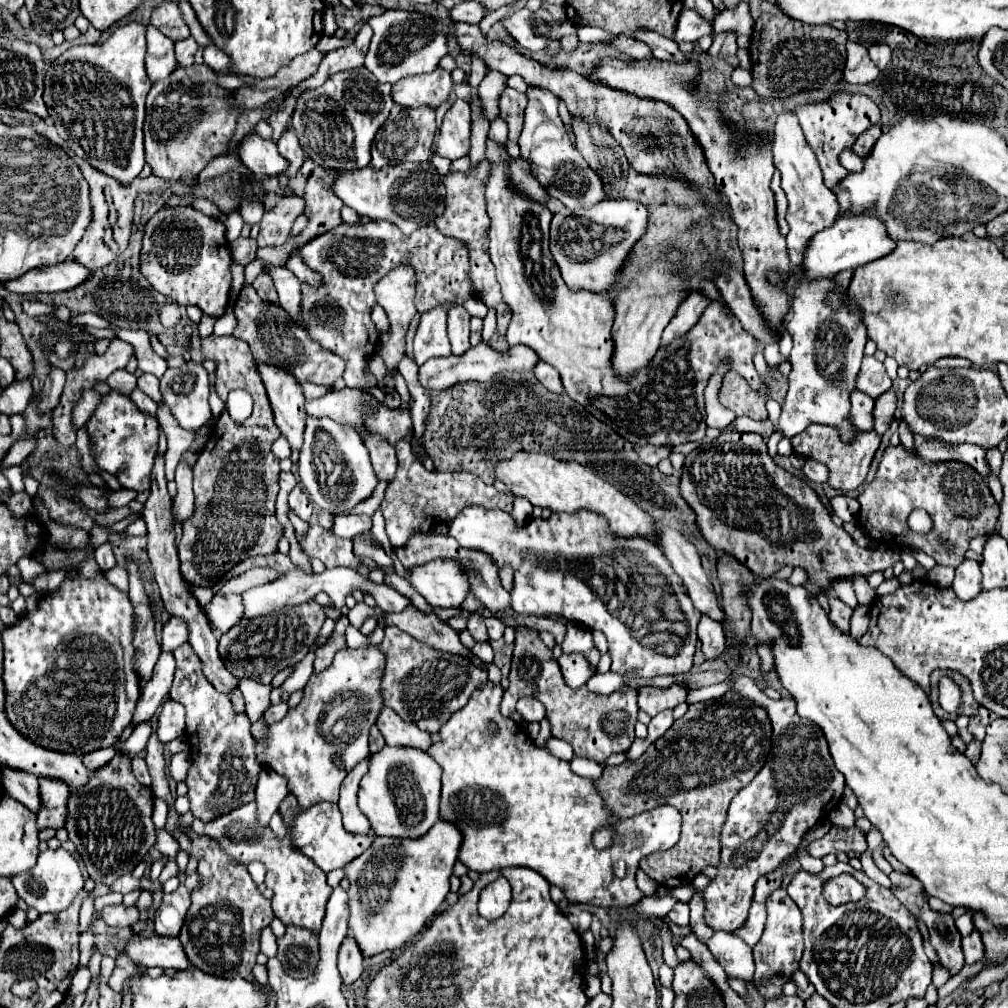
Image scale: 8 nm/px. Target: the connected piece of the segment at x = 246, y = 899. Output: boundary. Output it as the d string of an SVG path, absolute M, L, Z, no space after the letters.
M192 829L184 831L184 835L192 843L190 855L198 859L198 871L196 873L200 875L200 881L198 881L198 887L190 893L192 905L188 909L188 915L186 915L186 921L182 925L178 939L180 939L186 955L188 955L190 963L194 967L202 969L204 973L216 975L216 977L226 977L226 979L240 975L242 979L258 985L258 981L252 975L252 967L256 965L256 953L260 951L260 931L274 919L270 899L266 899L260 893L260 889L254 883L254 879L250 877L246 865L242 865L236 859L232 859L230 855L226 855L216 841L212 841L210 837L204 837L204 835L196 835Z

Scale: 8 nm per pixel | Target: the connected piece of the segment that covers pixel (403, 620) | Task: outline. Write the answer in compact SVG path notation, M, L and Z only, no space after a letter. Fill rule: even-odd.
M414 605L406 607L400 613L386 613L386 625L396 625L398 629L410 633L414 639L428 643L440 651L462 655L468 659L474 657L474 653L460 643L458 633L448 625L448 621L442 621L434 613L426 615Z

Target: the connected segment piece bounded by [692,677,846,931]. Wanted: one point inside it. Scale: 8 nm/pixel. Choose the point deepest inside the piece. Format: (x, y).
(798, 784)

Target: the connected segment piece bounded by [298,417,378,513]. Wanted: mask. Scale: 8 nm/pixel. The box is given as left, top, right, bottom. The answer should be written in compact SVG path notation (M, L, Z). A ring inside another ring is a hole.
M308 417L306 419L306 431L304 431L304 445L302 445L302 451L300 451L300 479L302 479L302 485L306 487L306 491L310 493L310 497L314 499L314 503L328 511L328 513L344 513L348 511L350 507L354 507L358 501L366 499L368 495L372 495L372 491L376 489L378 481L374 477L374 469L370 465L370 457L368 457L368 449L364 447L364 441L362 437L354 431L354 429L348 429L344 425L336 425L330 417ZM336 453L340 455L340 459L344 461L344 469L348 471L350 475L350 481L346 483L346 497L344 499L338 499L338 497L326 497L322 493L322 485L318 481L318 461L322 463L322 459L332 459L336 457Z

